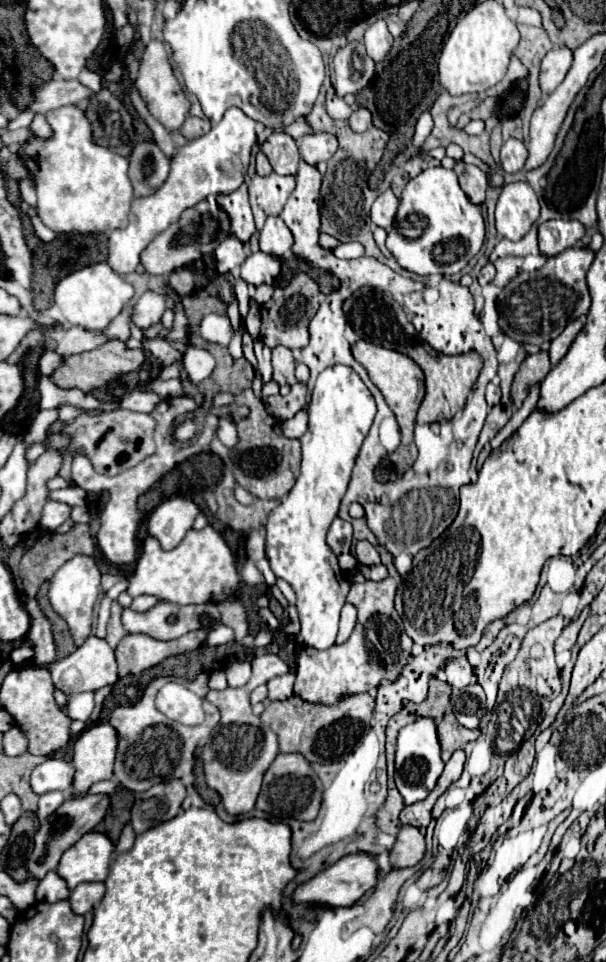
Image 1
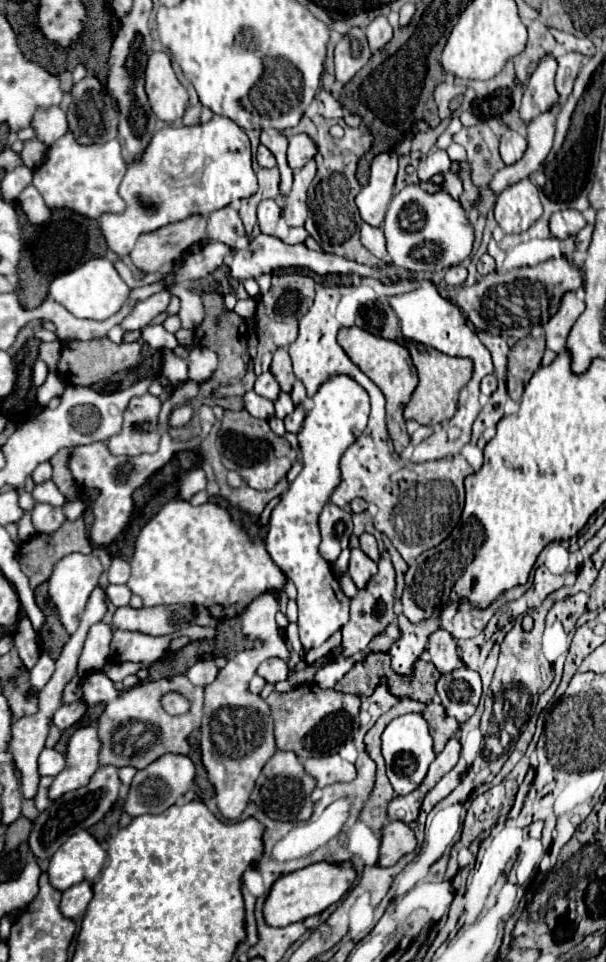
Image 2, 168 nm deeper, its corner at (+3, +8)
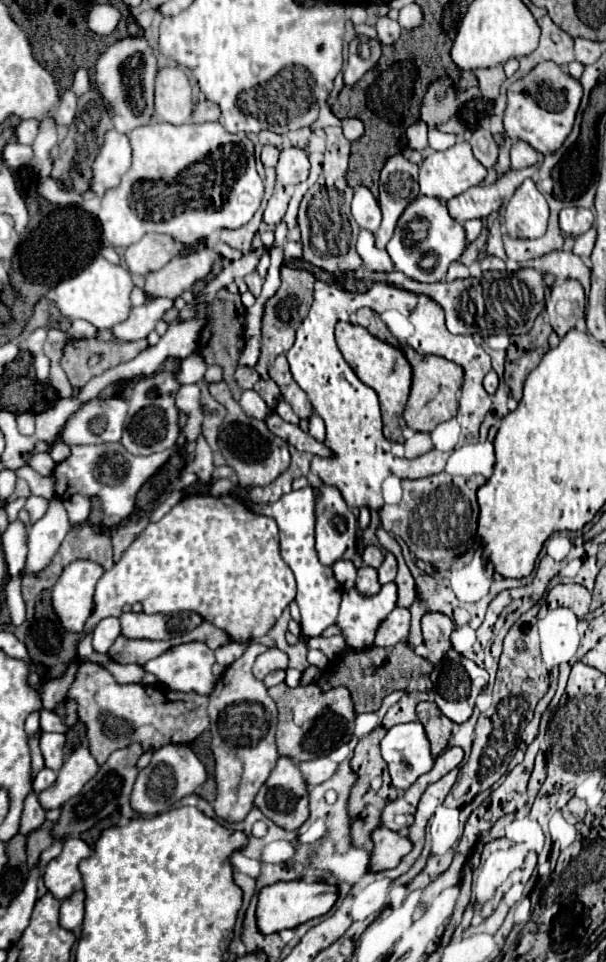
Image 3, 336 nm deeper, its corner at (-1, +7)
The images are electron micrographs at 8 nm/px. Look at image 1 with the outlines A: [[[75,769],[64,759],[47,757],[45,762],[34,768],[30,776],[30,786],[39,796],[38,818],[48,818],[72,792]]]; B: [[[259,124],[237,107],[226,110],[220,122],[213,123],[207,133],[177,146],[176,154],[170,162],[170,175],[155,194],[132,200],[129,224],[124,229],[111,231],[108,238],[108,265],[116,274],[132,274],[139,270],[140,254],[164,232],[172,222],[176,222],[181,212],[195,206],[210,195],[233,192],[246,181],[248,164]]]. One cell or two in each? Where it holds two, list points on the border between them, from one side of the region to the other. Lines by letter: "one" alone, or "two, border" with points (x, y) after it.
A: two, border (67, 793), (52, 790), (39, 796)
B: one

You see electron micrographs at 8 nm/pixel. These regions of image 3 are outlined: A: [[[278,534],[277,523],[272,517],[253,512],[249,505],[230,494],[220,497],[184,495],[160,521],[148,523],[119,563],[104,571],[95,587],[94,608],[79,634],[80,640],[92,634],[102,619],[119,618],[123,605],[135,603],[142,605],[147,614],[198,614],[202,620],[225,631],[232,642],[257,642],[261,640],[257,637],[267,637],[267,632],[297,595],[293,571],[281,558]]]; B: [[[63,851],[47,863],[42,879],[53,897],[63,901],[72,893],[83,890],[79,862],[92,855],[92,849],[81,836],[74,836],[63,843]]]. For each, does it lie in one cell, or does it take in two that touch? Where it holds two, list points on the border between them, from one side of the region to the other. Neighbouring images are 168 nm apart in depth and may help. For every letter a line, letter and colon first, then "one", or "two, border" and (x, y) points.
A: one
B: one

